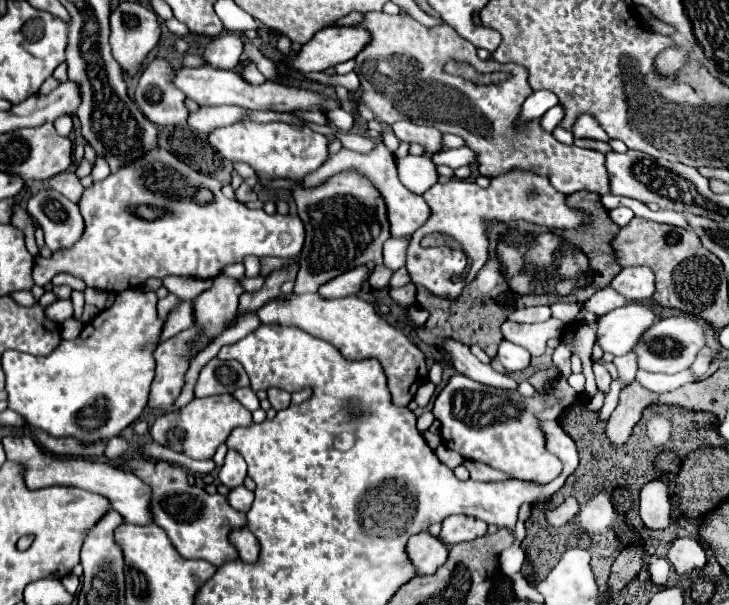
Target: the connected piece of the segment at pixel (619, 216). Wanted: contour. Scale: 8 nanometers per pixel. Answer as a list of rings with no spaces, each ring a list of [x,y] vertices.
[[[614,208],[614,210],[610,210],[610,218],[614,222],[618,222],[620,226],[626,226],[634,218],[634,212],[630,208]]]

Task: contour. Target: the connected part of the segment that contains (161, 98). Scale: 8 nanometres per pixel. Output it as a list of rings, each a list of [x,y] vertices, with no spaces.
[[[154,58],[154,60],[150,60],[150,64],[146,66],[146,70],[142,72],[142,76],[138,80],[134,100],[136,100],[138,108],[146,114],[146,118],[150,122],[154,122],[156,126],[186,126],[186,120],[190,116],[190,112],[184,104],[186,94],[172,84],[174,72],[176,70],[164,58]]]

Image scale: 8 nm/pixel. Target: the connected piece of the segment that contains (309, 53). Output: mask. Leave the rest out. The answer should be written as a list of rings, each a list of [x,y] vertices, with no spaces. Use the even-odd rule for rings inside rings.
[[[330,26],[316,32],[310,44],[304,44],[288,62],[300,72],[322,72],[356,58],[370,40],[372,34],[364,26]]]

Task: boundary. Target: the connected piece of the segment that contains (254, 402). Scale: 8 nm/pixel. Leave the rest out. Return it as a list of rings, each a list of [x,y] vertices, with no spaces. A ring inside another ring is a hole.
[[[238,388],[238,392],[234,392],[234,398],[238,402],[242,402],[250,412],[254,412],[256,408],[260,408],[260,402],[258,402],[258,396],[252,388]]]

